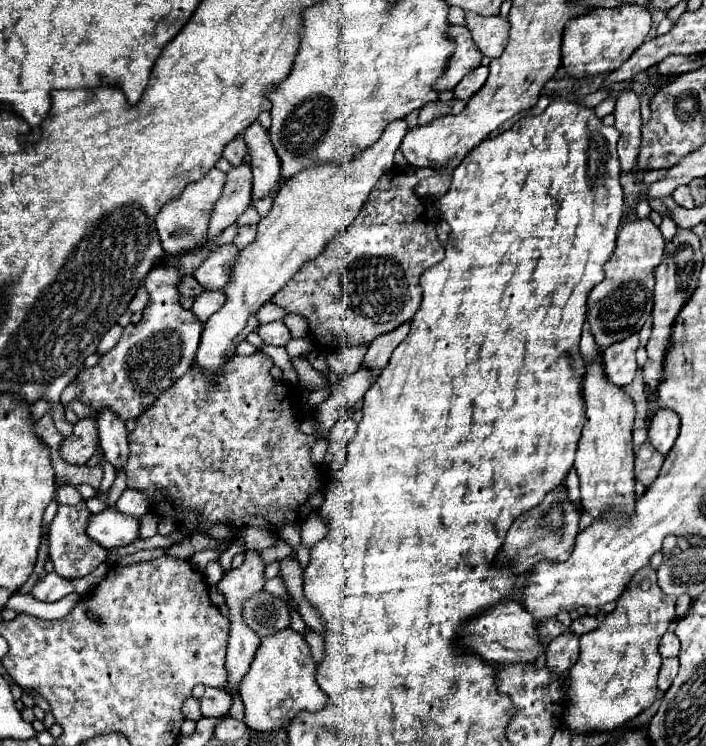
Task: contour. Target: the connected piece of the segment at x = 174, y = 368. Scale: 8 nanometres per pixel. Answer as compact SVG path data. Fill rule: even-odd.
M157 264L145 278L145 288L149 292L149 304L143 310L143 318L137 324L129 324L123 330L119 344L101 356L97 366L85 368L79 374L79 384L83 394L79 400L91 404L95 410L111 408L119 418L137 418L147 406L159 398L167 386L181 378L195 360L197 344L201 338L203 324L195 318L191 310L183 310L179 304L179 284L181 272L167 264Z

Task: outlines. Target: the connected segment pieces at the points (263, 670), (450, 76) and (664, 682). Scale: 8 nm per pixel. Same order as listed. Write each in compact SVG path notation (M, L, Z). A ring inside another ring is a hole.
M293 628L263 638L249 672L239 684L239 696L245 704L245 724L253 730L273 730L285 726L285 722L289 722L299 710L315 712L323 708L327 694L317 686L315 666L305 636Z
M449 26L447 36L451 38L457 47L455 54L449 58L445 72L435 80L435 90L443 92L443 90L453 90L459 80L469 74L471 70L475 70L481 64L483 54L479 52L479 48L475 46L475 42L471 40L471 34L465 26Z
M663 658L663 664L661 664L661 670L659 670L659 690L665 692L673 678L677 676L677 670L679 670L679 660L677 658Z

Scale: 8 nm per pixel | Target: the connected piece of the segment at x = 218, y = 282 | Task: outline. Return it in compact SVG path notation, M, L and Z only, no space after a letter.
M233 244L221 246L215 250L195 272L195 280L205 288L205 290L223 290L231 278L231 270L237 262L237 248Z

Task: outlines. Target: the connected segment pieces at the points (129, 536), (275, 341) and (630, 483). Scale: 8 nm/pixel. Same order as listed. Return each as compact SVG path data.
M105 508L99 514L91 514L87 520L87 536L99 546L111 550L127 546L137 540L139 520L117 512L115 508Z
M283 322L261 324L257 332L259 332L259 336L263 338L265 344L273 344L273 346L285 346L291 340L291 332Z
M601 352L593 360L585 360L585 374L581 378L585 400L585 424L577 446L575 468L581 480L581 504L593 518L603 516L607 508L619 508L623 512L633 510L635 502L635 476L633 476L633 418L635 404L631 396L611 384L603 370Z

